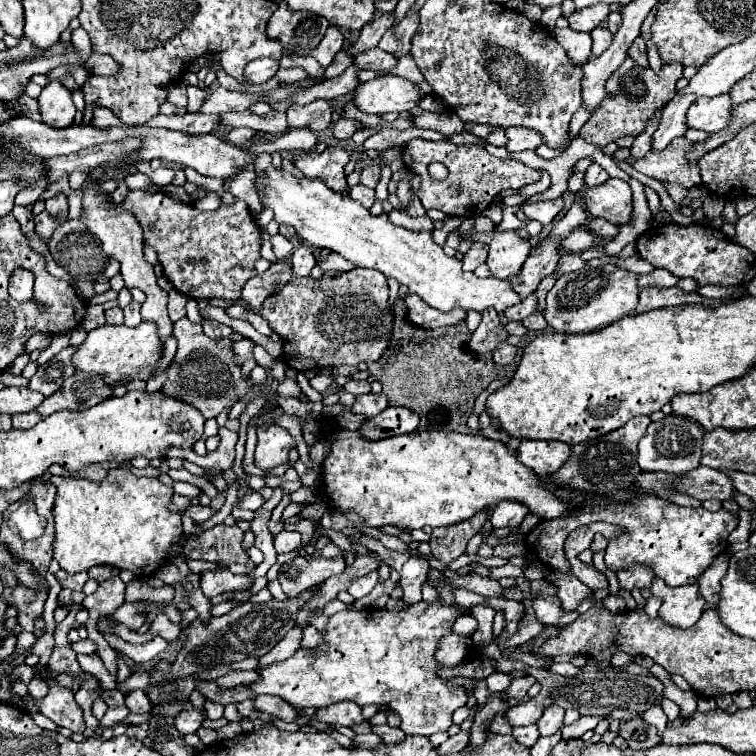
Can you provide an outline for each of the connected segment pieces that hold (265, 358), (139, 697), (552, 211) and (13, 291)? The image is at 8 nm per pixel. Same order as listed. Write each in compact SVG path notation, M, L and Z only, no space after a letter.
M255 343L254 350L253 350L253 356L256 360L256 363L259 365L262 365L263 367L266 367L266 369L270 369L270 367L276 362L276 361L283 361L283 356L280 356L278 358L273 358L270 356L267 351L261 346Z
M136 689L136 691L126 695L126 707L130 711L136 711L136 713L148 713L148 711L152 711L150 699L148 699L148 695L142 689Z
M552 199L552 201L540 201L540 203L532 203L532 205L522 205L522 211L528 219L536 219L542 225L550 225L556 215L564 209L564 199Z
M14 269L10 277L10 297L18 301L28 301L33 297L34 275L26 269Z

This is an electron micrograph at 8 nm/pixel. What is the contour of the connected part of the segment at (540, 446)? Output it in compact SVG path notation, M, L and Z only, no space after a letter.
M520 441L518 459L540 475L558 471L572 455L572 447L560 441Z

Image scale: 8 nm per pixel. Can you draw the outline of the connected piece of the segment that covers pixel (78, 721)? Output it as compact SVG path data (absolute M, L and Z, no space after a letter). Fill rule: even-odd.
M48 681L48 695L42 701L36 701L42 715L52 719L56 725L70 729L72 733L84 733L82 709L76 705L72 691L56 687L56 683Z

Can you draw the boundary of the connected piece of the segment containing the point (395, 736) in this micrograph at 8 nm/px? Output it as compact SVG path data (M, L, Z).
M376 725L374 727L374 733L378 733L386 745L398 745L406 739L404 731L398 729L398 727L390 727L390 725Z

